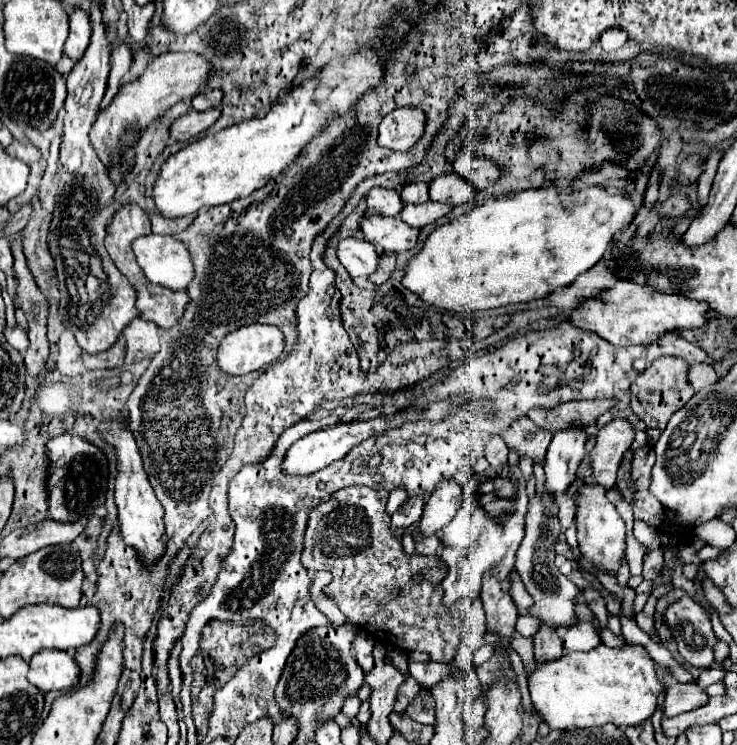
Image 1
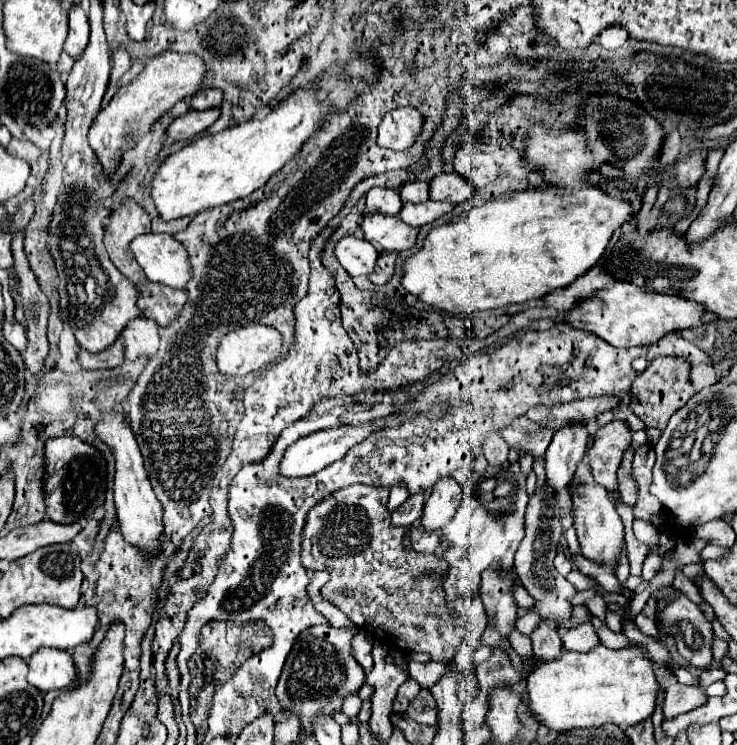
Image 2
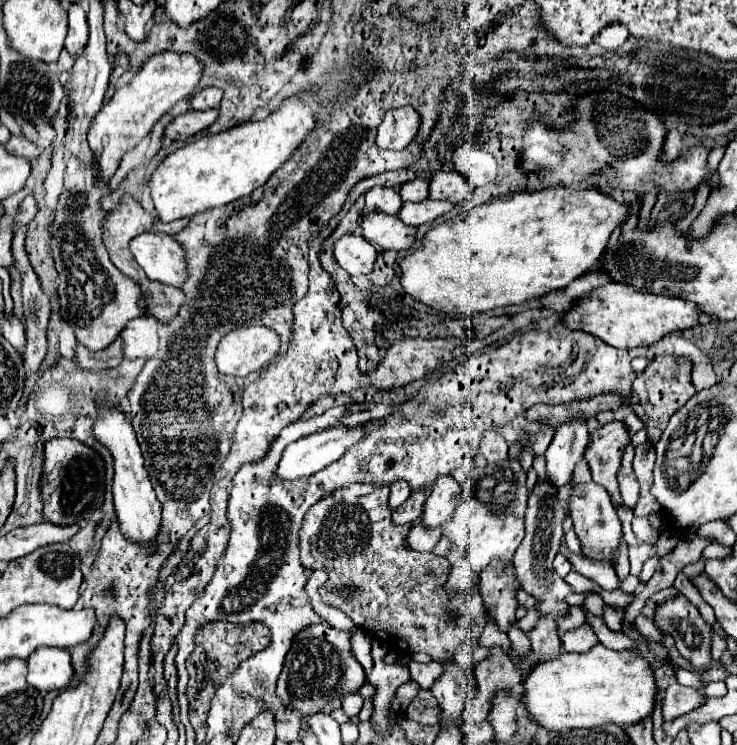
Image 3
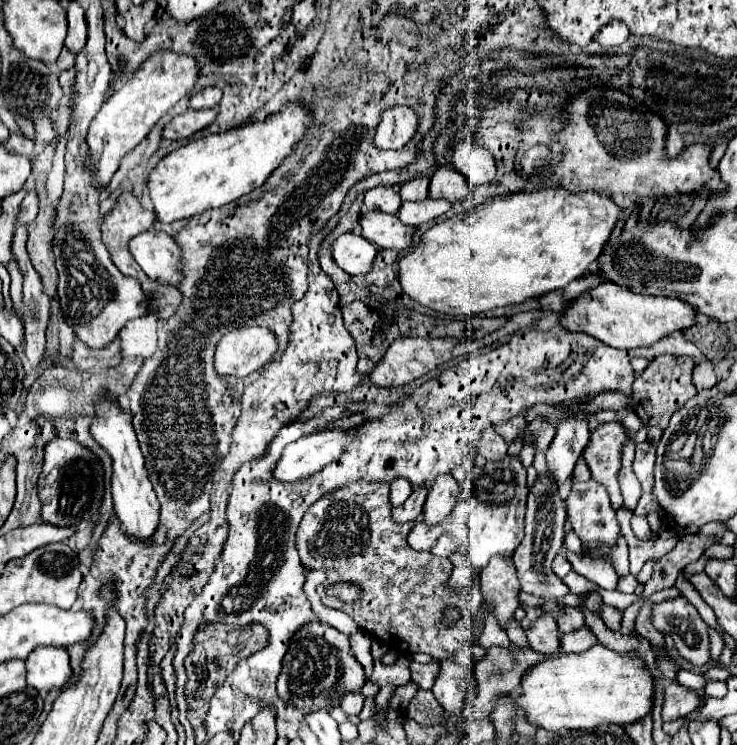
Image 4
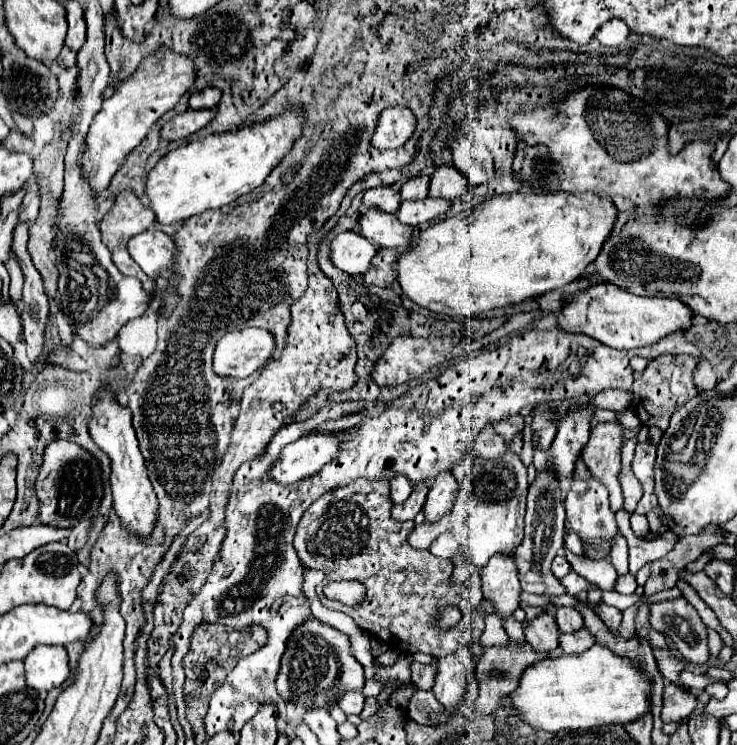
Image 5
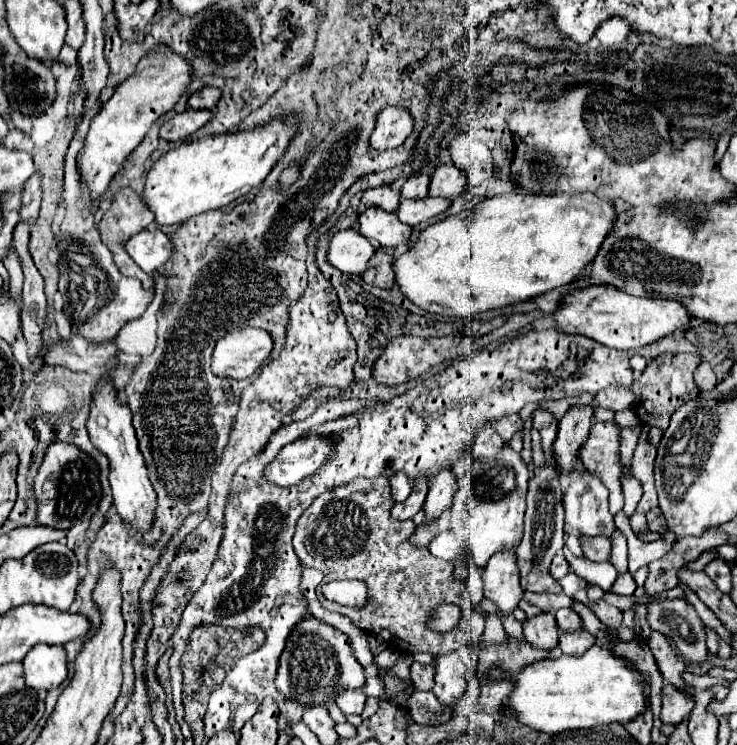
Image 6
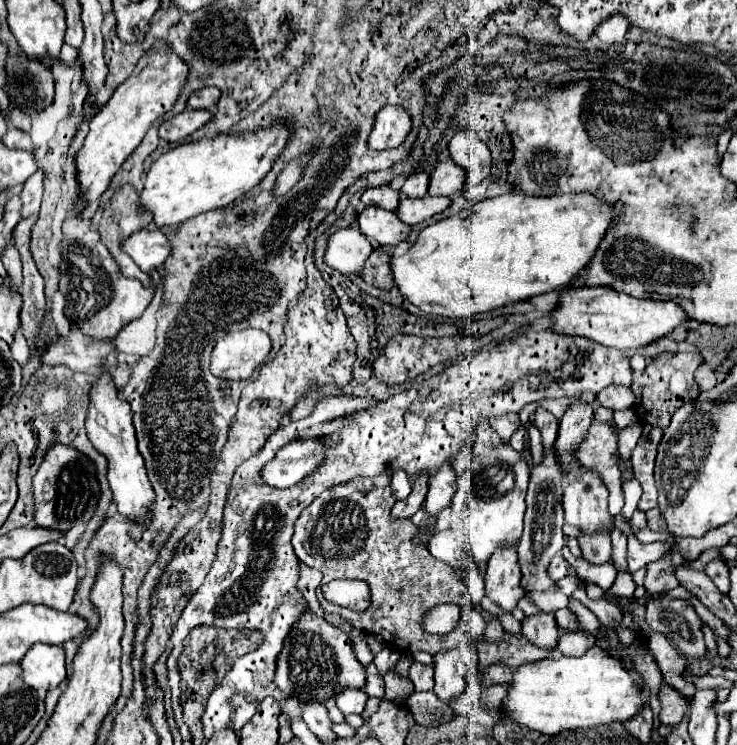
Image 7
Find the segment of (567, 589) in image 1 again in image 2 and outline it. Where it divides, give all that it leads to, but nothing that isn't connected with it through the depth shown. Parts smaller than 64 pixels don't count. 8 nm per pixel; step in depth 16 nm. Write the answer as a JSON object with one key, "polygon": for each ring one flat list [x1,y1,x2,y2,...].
{"polygon":[[548,486,536,488,528,500,526,536,514,556,514,570,516,570,518,580,522,582,524,590,536,598,534,610,540,614,540,618,552,618,554,622,570,618,572,604,568,602,568,598,576,594,574,586,570,582,566,582,566,578,560,576,552,564,556,550,560,546,560,538,564,534,560,520,562,520,562,508,558,504,556,492,550,490]]}

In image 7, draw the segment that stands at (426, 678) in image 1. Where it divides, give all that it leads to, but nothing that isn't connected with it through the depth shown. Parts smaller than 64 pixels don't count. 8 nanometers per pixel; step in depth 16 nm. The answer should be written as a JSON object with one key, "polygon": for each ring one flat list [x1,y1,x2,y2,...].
{"polygon":[[412,664,408,676,414,682,414,690,416,692,426,692,426,690,434,688,434,668,432,666]]}

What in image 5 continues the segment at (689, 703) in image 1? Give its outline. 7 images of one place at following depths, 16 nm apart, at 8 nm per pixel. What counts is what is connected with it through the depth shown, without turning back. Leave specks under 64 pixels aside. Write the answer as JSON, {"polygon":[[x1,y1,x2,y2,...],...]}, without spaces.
{"polygon":[[674,684,664,686,662,700,662,722,680,722,688,718,696,706,696,696]]}

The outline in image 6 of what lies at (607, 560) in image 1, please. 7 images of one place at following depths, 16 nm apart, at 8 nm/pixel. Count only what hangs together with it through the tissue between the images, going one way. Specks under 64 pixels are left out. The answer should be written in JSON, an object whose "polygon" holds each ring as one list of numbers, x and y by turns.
{"polygon":[[572,468,568,474,570,486,564,492,564,512,566,512,566,522,576,528,582,536,612,536,616,530,614,526,614,516,608,510,608,488,600,482,600,478,590,472,590,470,576,470]]}

